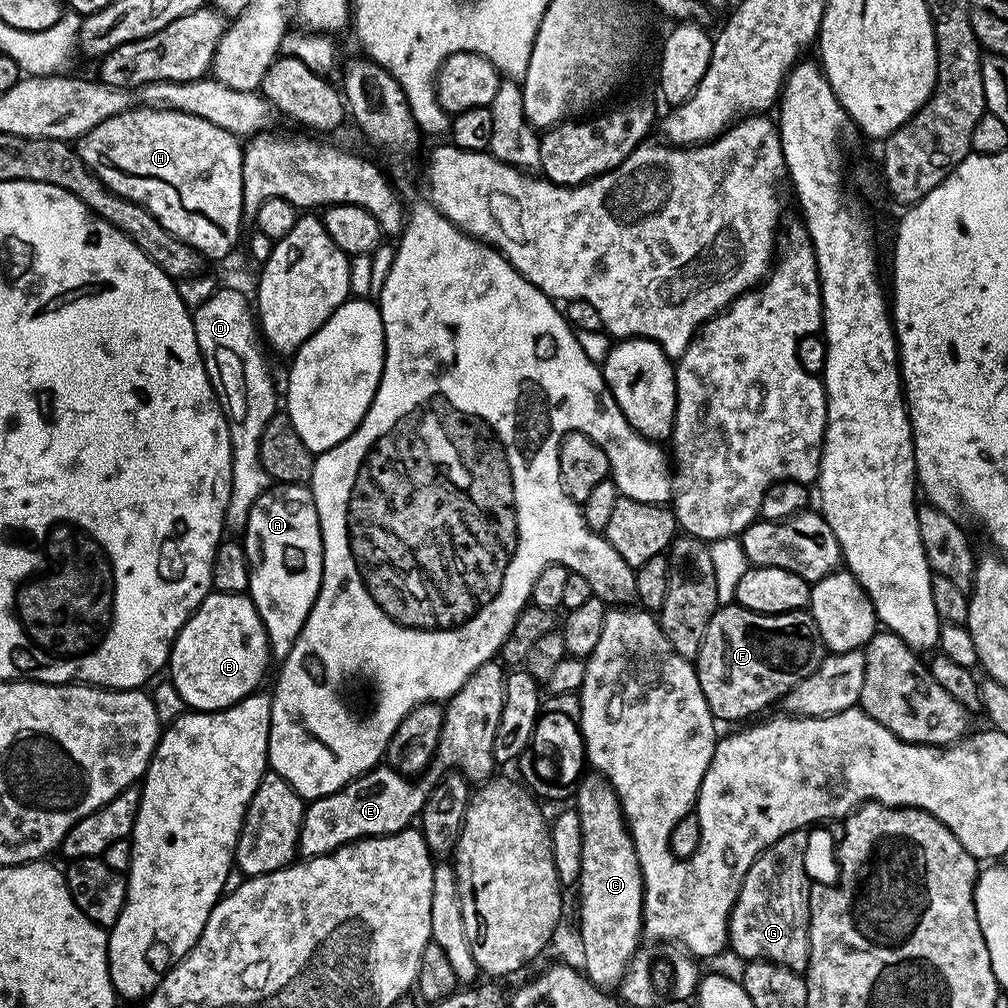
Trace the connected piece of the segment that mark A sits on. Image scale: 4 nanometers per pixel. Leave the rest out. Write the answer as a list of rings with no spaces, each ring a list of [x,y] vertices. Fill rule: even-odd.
[[[304,486],[269,487],[252,507],[248,524],[242,533],[242,543],[250,566],[250,586],[247,595],[251,596],[266,626],[268,645],[272,648],[273,657],[283,658],[290,654],[314,606],[324,573],[324,543],[320,533],[318,510],[311,491]]]

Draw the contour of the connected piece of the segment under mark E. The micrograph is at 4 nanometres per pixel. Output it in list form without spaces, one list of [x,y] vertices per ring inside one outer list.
[[[387,766],[371,768],[334,794],[311,801],[304,809],[298,834],[301,857],[325,856],[344,844],[362,840],[365,836],[389,836],[409,827],[424,809],[430,788],[426,783],[403,776]]]

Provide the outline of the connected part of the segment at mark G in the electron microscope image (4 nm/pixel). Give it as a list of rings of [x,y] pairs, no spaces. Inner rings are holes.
[[[803,828],[794,830],[774,842],[750,866],[732,912],[728,916],[728,948],[741,956],[741,961],[769,960],[801,974],[807,973],[810,962],[810,879],[804,873],[808,864],[808,835]]]

